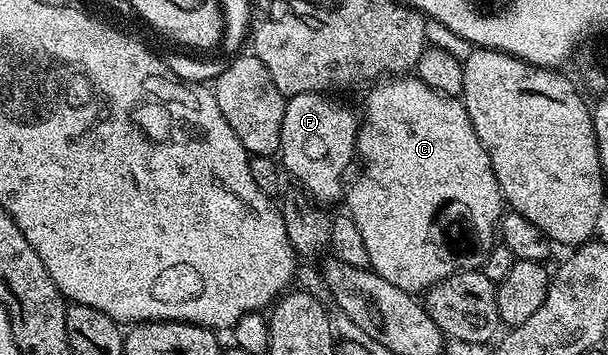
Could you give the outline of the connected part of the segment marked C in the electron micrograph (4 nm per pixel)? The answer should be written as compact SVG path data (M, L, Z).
M411 74L404 75L402 78L380 79L372 88L375 89L368 94L367 101L363 104L359 136L355 139L358 159L360 161L363 159L367 163L367 169L352 184L350 181L345 192L346 211L353 218L353 222L357 222L357 230L361 230L361 239L365 241L365 250L369 250L371 271L376 272L378 276L385 278L385 282L389 282L401 290L412 294L423 294L445 278L449 278L454 272L482 269L485 258L497 243L497 229L500 220L505 215L503 191L499 189L487 148L481 142L481 138L477 138L477 130L473 130L473 122L469 118L467 107L463 105L462 99L446 96L444 92L433 90L425 82Z

